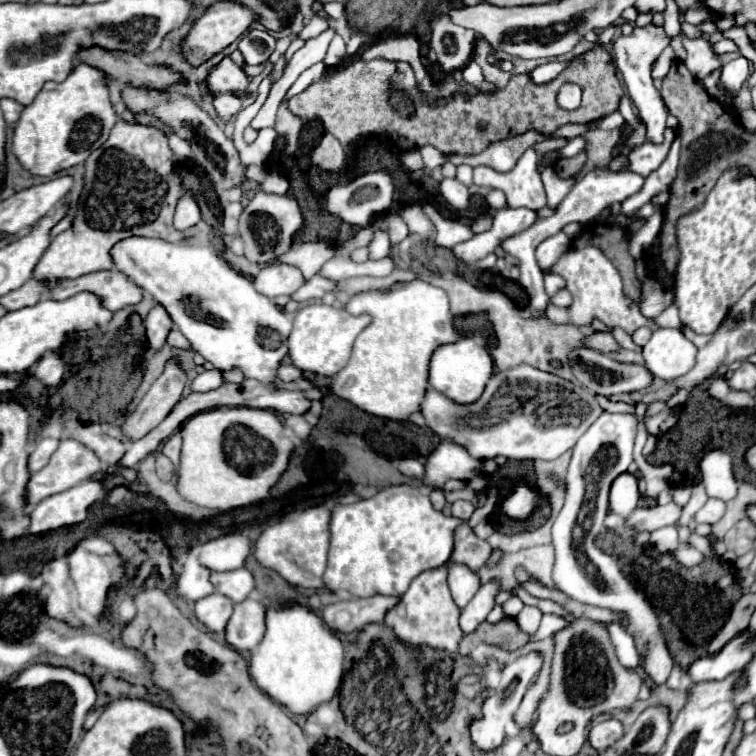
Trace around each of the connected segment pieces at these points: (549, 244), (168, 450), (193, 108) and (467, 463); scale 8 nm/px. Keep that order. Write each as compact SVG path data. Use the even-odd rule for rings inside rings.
M562 230L558 234L547 238L544 242L540 242L538 248L536 248L536 260L538 260L540 268L542 270L550 268L564 252L570 250L570 244L572 244L570 238Z
M180 432L172 434L172 436L164 442L164 448L162 448L162 454L168 456L176 468L178 468L178 464L180 464L180 448L182 448L182 436L180 436Z
M126 86L122 90L122 98L130 112L154 112L158 118L162 118L162 122L170 124L178 136L188 138L192 142L192 152L194 152L196 160L200 162L200 166L204 168L204 172L208 174L208 178L212 180L214 186L232 188L238 182L242 182L244 168L240 166L238 152L236 152L232 140L220 130L220 126L212 120L212 116L206 110L202 110L200 104L196 104L192 98L188 98L176 90L158 92L158 90L140 90L140 88L132 88L132 86Z
M446 440L426 458L426 484L442 488L448 478L472 480L480 472L480 460L472 458L464 448Z

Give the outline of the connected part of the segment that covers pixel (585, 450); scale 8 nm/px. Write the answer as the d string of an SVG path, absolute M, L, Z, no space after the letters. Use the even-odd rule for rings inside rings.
M604 412L576 442L572 448L572 460L566 472L566 500L552 526L552 540L556 548L554 564L554 582L556 586L576 602L602 606L610 610L620 610L628 614L626 630L634 636L638 650L642 652L648 644L648 662L646 672L654 682L664 682L674 668L674 662L666 650L666 644L660 636L660 626L654 608L646 596L634 588L634 584L622 574L620 562L614 556L604 554L594 546L594 540L604 532L604 518L608 514L608 492L616 476L628 470L632 462L632 446L638 432L638 418L634 414L608 414ZM594 566L596 574L590 576L588 568Z

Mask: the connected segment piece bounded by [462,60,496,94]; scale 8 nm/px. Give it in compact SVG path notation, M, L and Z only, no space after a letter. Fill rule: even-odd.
M474 60L468 62L468 66L464 66L464 70L462 70L462 78L464 78L466 84L474 86L480 94L494 94L494 92L496 92L496 90L494 90L494 84L488 82L488 80L484 78L480 66L478 66Z

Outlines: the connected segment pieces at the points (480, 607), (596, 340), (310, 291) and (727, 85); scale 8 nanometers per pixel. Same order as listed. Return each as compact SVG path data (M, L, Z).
M488 582L480 586L476 596L468 602L468 606L460 614L460 628L464 634L472 634L488 616L488 612L494 608L494 596L498 592L496 582Z
M596 332L594 336L586 338L586 342L588 342L588 346L590 346L592 350L598 350L598 352L602 352L602 354L610 354L610 352L620 350L620 346L618 346L618 342L612 338L612 334L606 334L606 332Z
M316 274L310 282L306 282L304 286L300 286L300 288L292 294L292 300L296 300L296 302L314 300L314 298L322 298L324 294L336 292L336 290L338 290L338 288L336 288L336 282L334 282L334 280Z
M736 58L728 62L720 72L720 86L732 94L738 94L738 90L744 86L750 74L750 62L746 58Z

